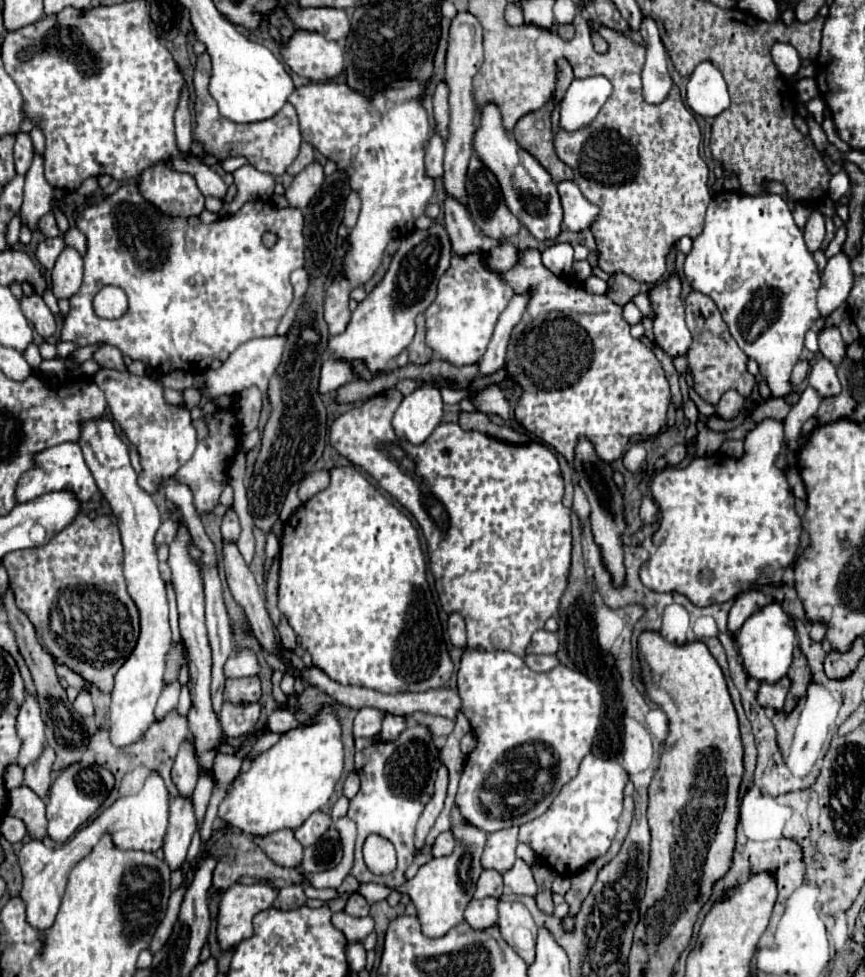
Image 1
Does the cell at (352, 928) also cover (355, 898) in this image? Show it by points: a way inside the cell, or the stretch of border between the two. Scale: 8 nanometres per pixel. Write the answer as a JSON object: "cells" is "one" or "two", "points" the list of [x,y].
{"cells":"two","points":[[344,911],[348,915],[351,915],[352,917],[362,918],[369,916]]}

